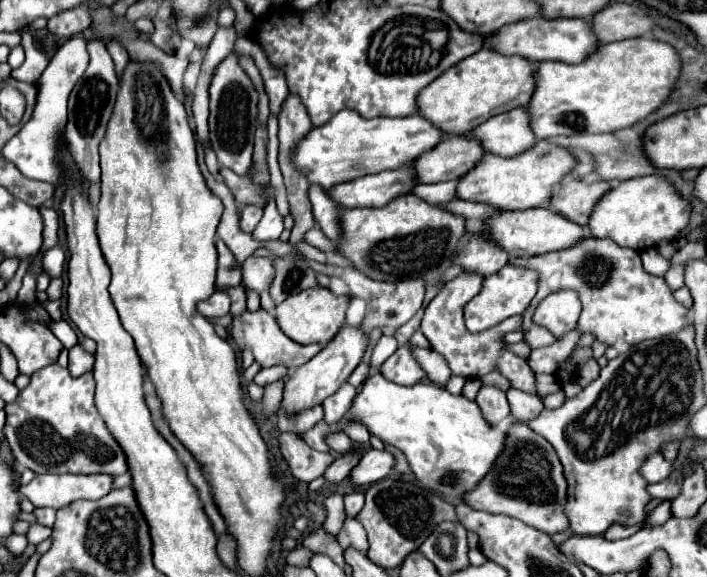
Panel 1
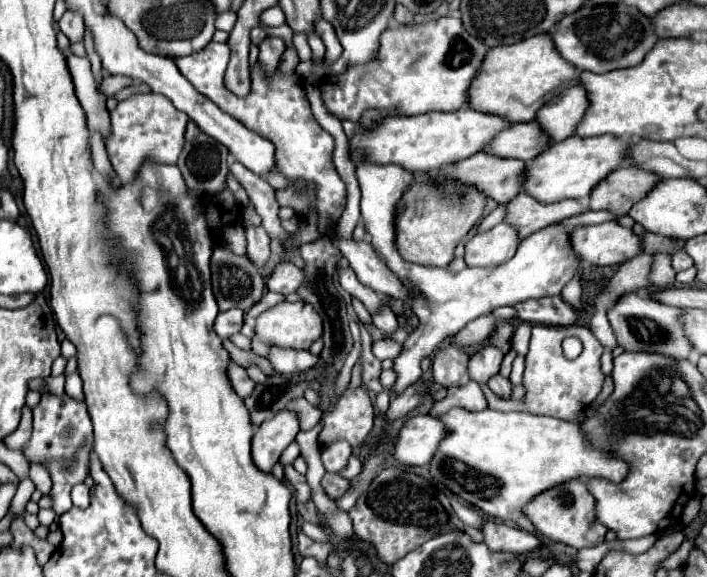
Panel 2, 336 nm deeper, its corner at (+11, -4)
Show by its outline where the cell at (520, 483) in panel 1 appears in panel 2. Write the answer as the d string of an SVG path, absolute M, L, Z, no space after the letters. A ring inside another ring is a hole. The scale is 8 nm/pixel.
M575 479L575 481L549 489L549 493L537 495L525 507L525 513L531 519L531 523L535 525L535 529L551 541L559 541L559 543L565 543L575 549L597 547L605 541L607 527L595 519L595 497L587 491L583 481ZM597 529L599 529L599 539L597 539Z

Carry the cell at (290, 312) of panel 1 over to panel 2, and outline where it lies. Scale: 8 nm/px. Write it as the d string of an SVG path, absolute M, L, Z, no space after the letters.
M279 303L257 317L255 337L285 349L309 349L323 333L323 323L309 303Z

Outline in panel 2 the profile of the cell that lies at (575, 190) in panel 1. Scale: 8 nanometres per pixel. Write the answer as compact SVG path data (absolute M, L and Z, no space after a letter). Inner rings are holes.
M639 165L621 167L605 177L591 193L589 209L591 211L613 211L617 215L627 215L627 211L641 201L659 181L657 173L649 173ZM641 181L641 185L639 185Z

